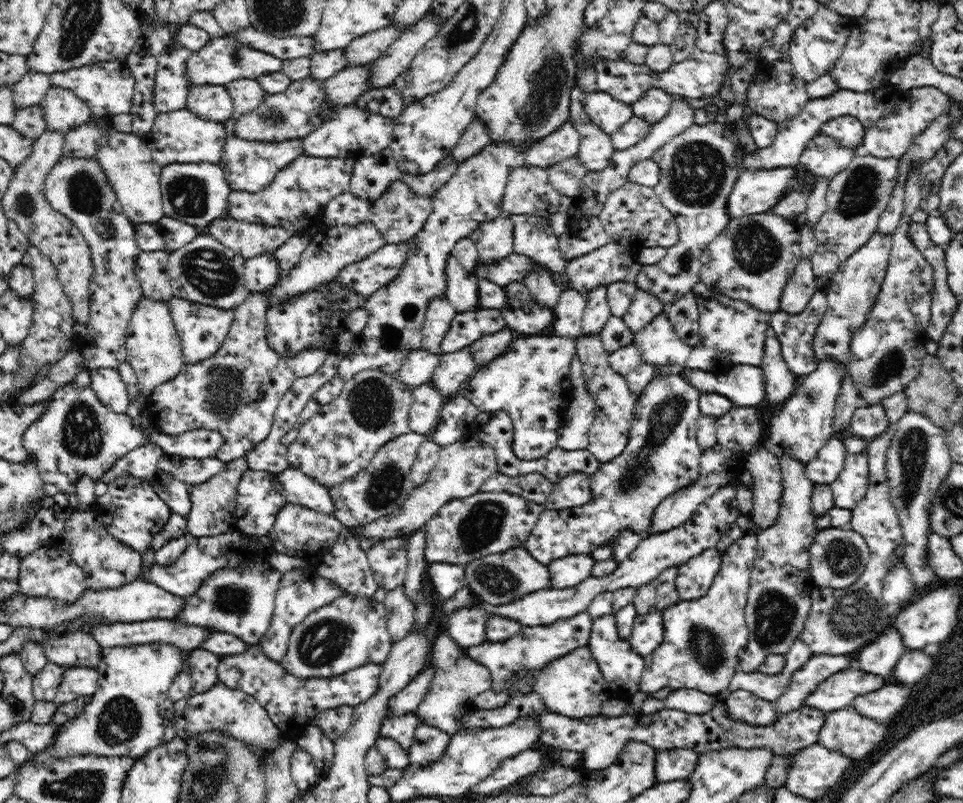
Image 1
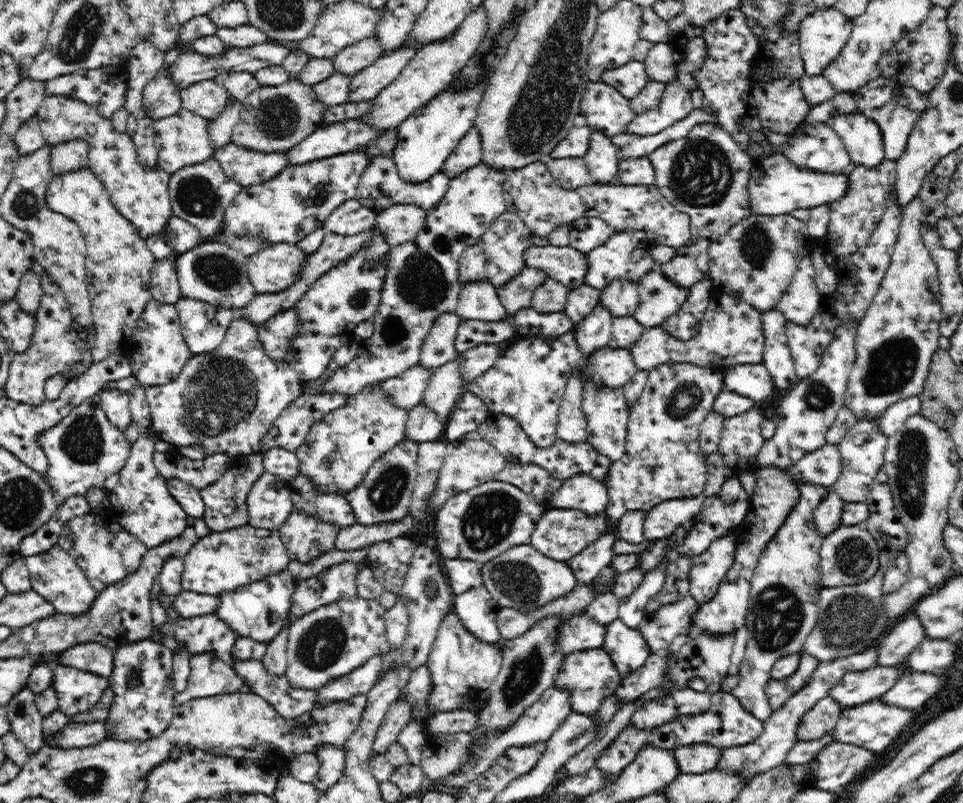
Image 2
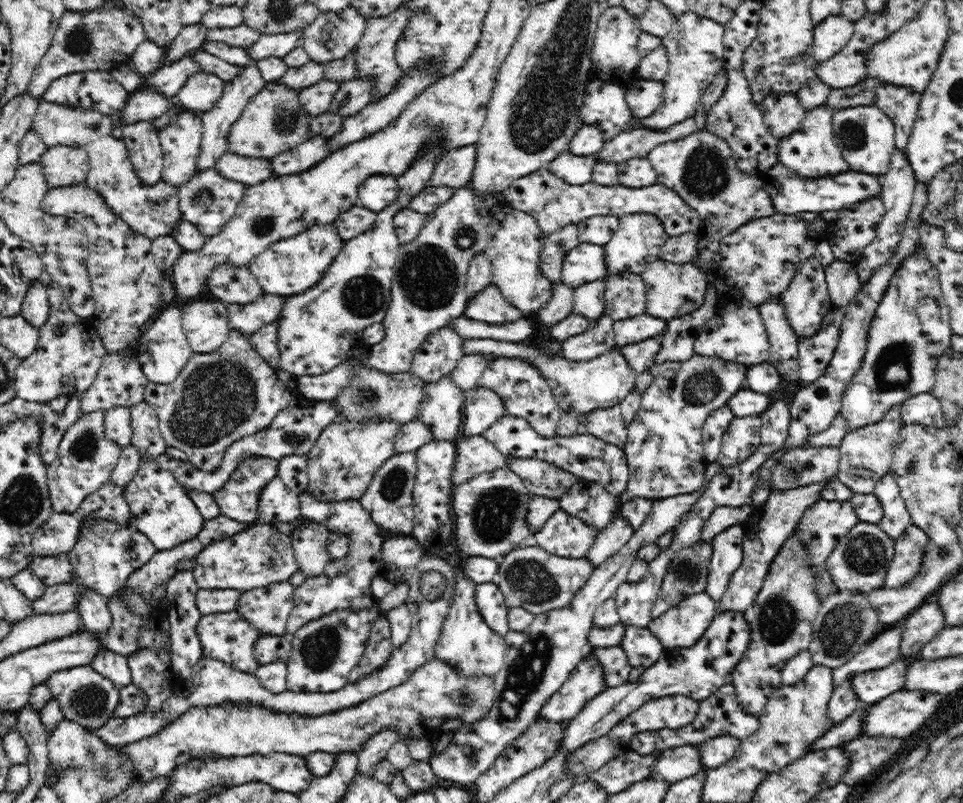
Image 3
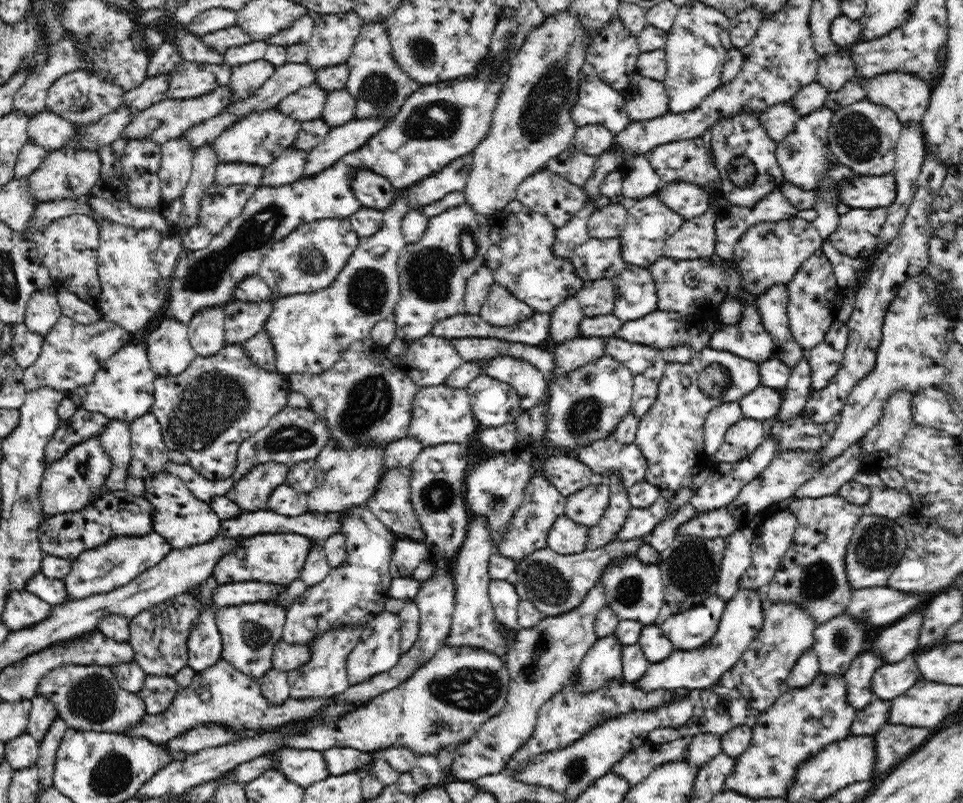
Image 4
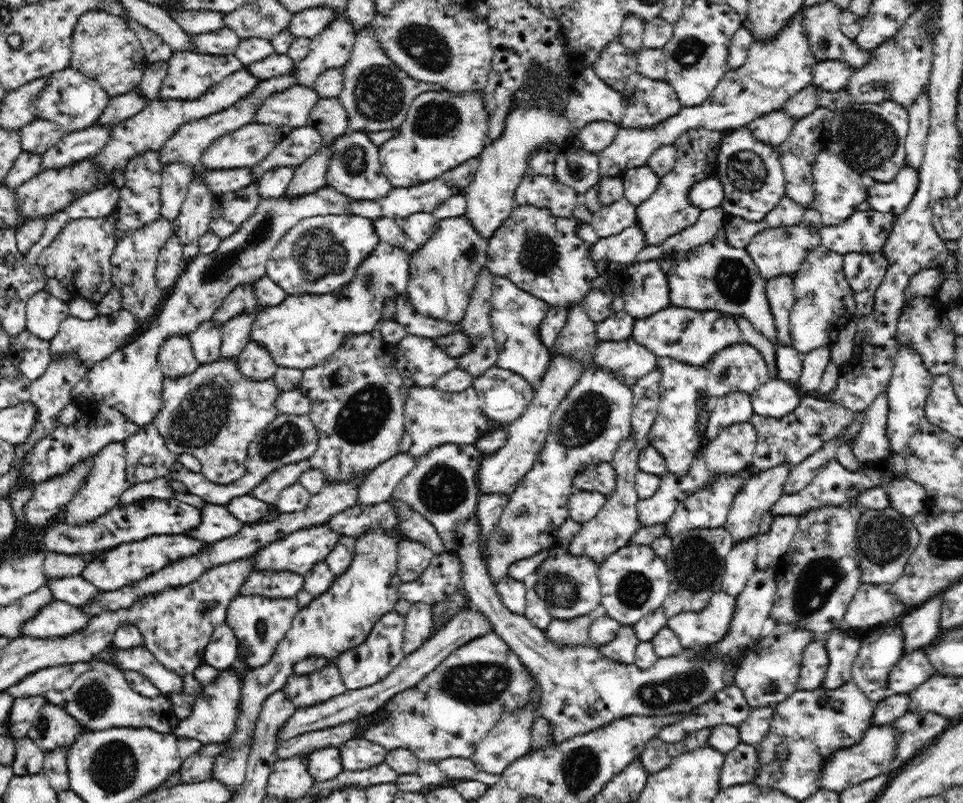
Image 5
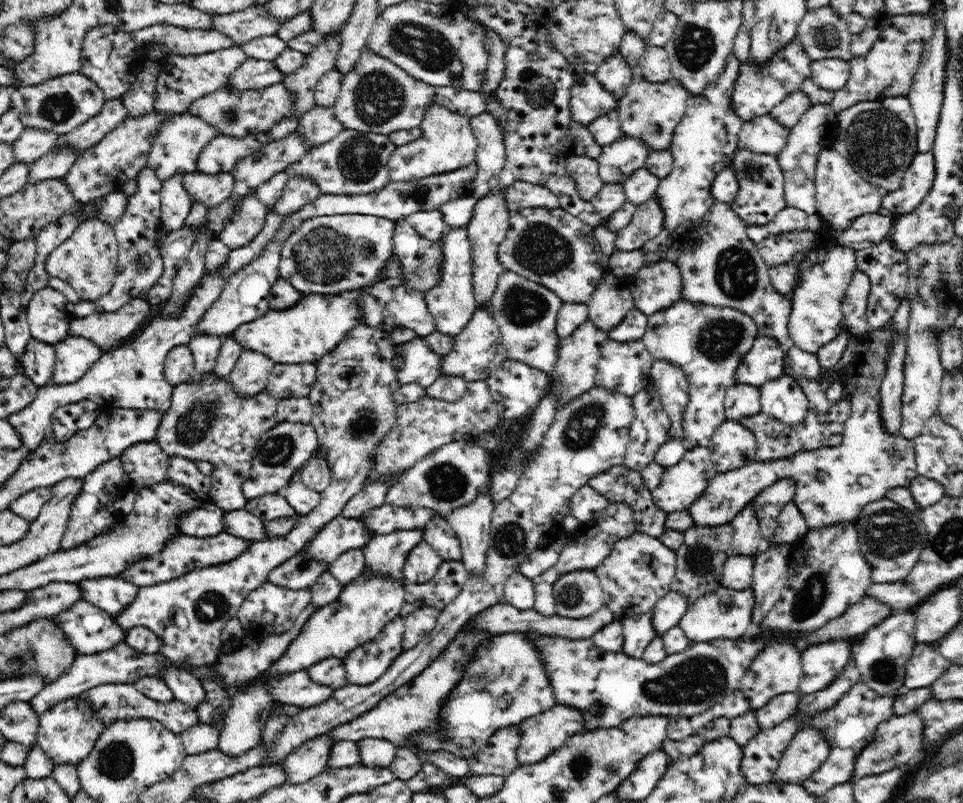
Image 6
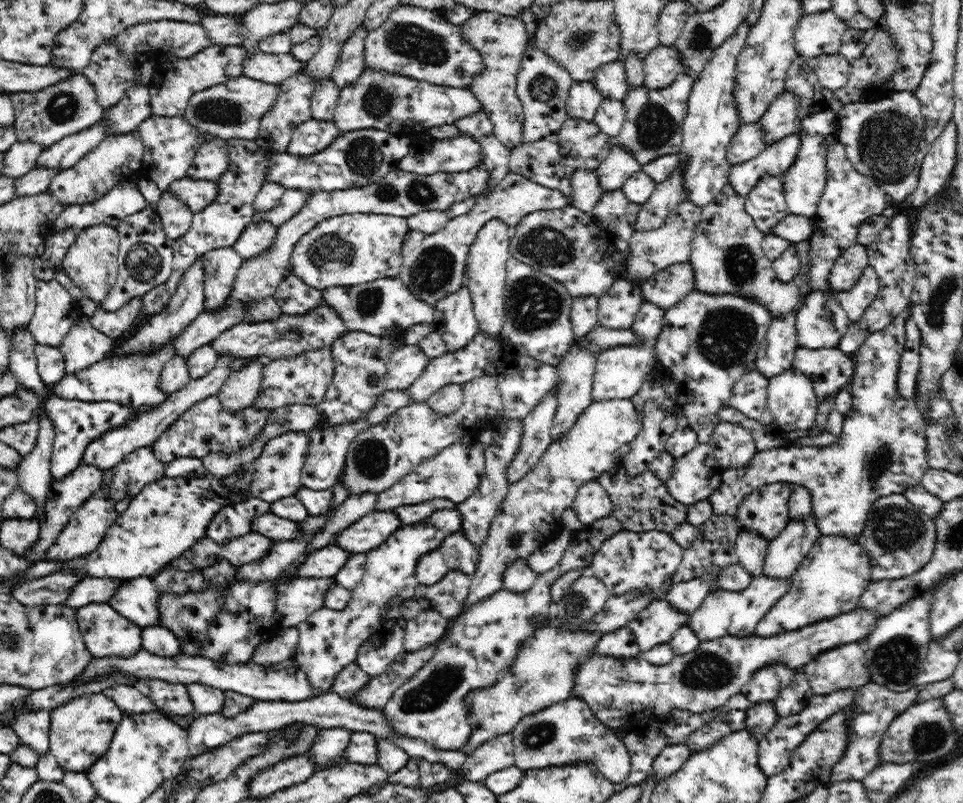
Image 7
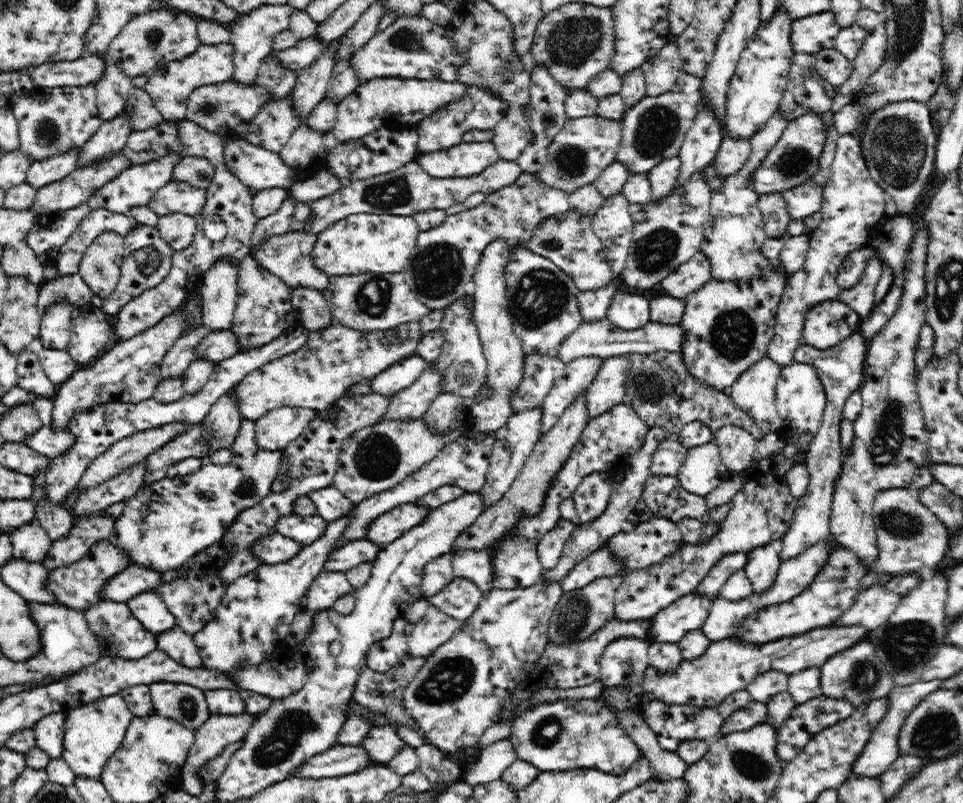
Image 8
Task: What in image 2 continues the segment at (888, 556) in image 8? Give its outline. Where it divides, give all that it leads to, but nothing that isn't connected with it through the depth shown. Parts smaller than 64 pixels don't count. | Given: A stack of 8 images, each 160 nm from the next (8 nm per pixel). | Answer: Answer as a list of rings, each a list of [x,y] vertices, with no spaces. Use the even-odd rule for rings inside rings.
[[[842,526],[822,538],[819,571],[826,588],[852,587],[874,576],[878,568],[878,545],[862,526]]]

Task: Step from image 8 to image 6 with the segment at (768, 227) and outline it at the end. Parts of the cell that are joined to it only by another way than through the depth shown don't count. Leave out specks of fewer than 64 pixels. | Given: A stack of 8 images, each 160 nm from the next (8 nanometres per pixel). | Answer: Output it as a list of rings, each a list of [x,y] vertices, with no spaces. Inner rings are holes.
[[[738,146],[730,156],[734,177],[738,181],[737,196],[730,202],[730,208],[747,224],[764,225],[774,219],[787,205],[784,197],[784,177],[777,161],[777,155],[752,152],[750,148]]]

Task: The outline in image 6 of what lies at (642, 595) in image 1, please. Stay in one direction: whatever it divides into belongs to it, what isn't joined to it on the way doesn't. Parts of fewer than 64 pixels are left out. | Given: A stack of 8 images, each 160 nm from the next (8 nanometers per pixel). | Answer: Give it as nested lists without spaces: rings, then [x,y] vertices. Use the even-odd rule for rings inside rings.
[[[730,524],[712,527],[694,526],[684,531],[682,546],[674,551],[676,572],[670,591],[680,594],[680,597],[684,597],[690,606],[704,594],[718,590],[722,586],[723,564],[730,555],[734,554],[731,545],[733,534],[734,529]]]

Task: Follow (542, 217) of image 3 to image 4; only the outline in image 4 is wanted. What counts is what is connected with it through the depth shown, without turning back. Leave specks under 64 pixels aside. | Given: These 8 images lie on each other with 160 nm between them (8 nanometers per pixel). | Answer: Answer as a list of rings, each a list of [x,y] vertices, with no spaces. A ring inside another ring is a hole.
[[[544,168],[530,176],[527,176],[521,184],[517,187],[516,198],[524,206],[531,208],[533,211],[539,212],[544,215],[551,223],[556,225],[556,228],[562,228],[570,219],[586,205],[594,205],[594,208],[601,209],[606,205],[624,205],[628,207],[634,201],[629,201],[622,194],[616,197],[604,197],[593,198],[584,191],[584,188],[575,186],[568,182],[565,178],[559,177],[555,172],[550,171],[548,168]],[[662,184],[654,194],[657,194],[656,197],[662,201],[664,206],[678,213],[682,217],[682,222],[696,218],[709,209],[709,194],[694,184]]]

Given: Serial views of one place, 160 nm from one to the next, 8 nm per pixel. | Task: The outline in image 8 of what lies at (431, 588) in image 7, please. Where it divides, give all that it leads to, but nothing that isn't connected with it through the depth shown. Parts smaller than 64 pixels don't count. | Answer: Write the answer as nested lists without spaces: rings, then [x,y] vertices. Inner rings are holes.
[[[455,577],[434,596],[423,596],[430,605],[452,618],[465,621],[476,610],[483,592],[470,579]]]

